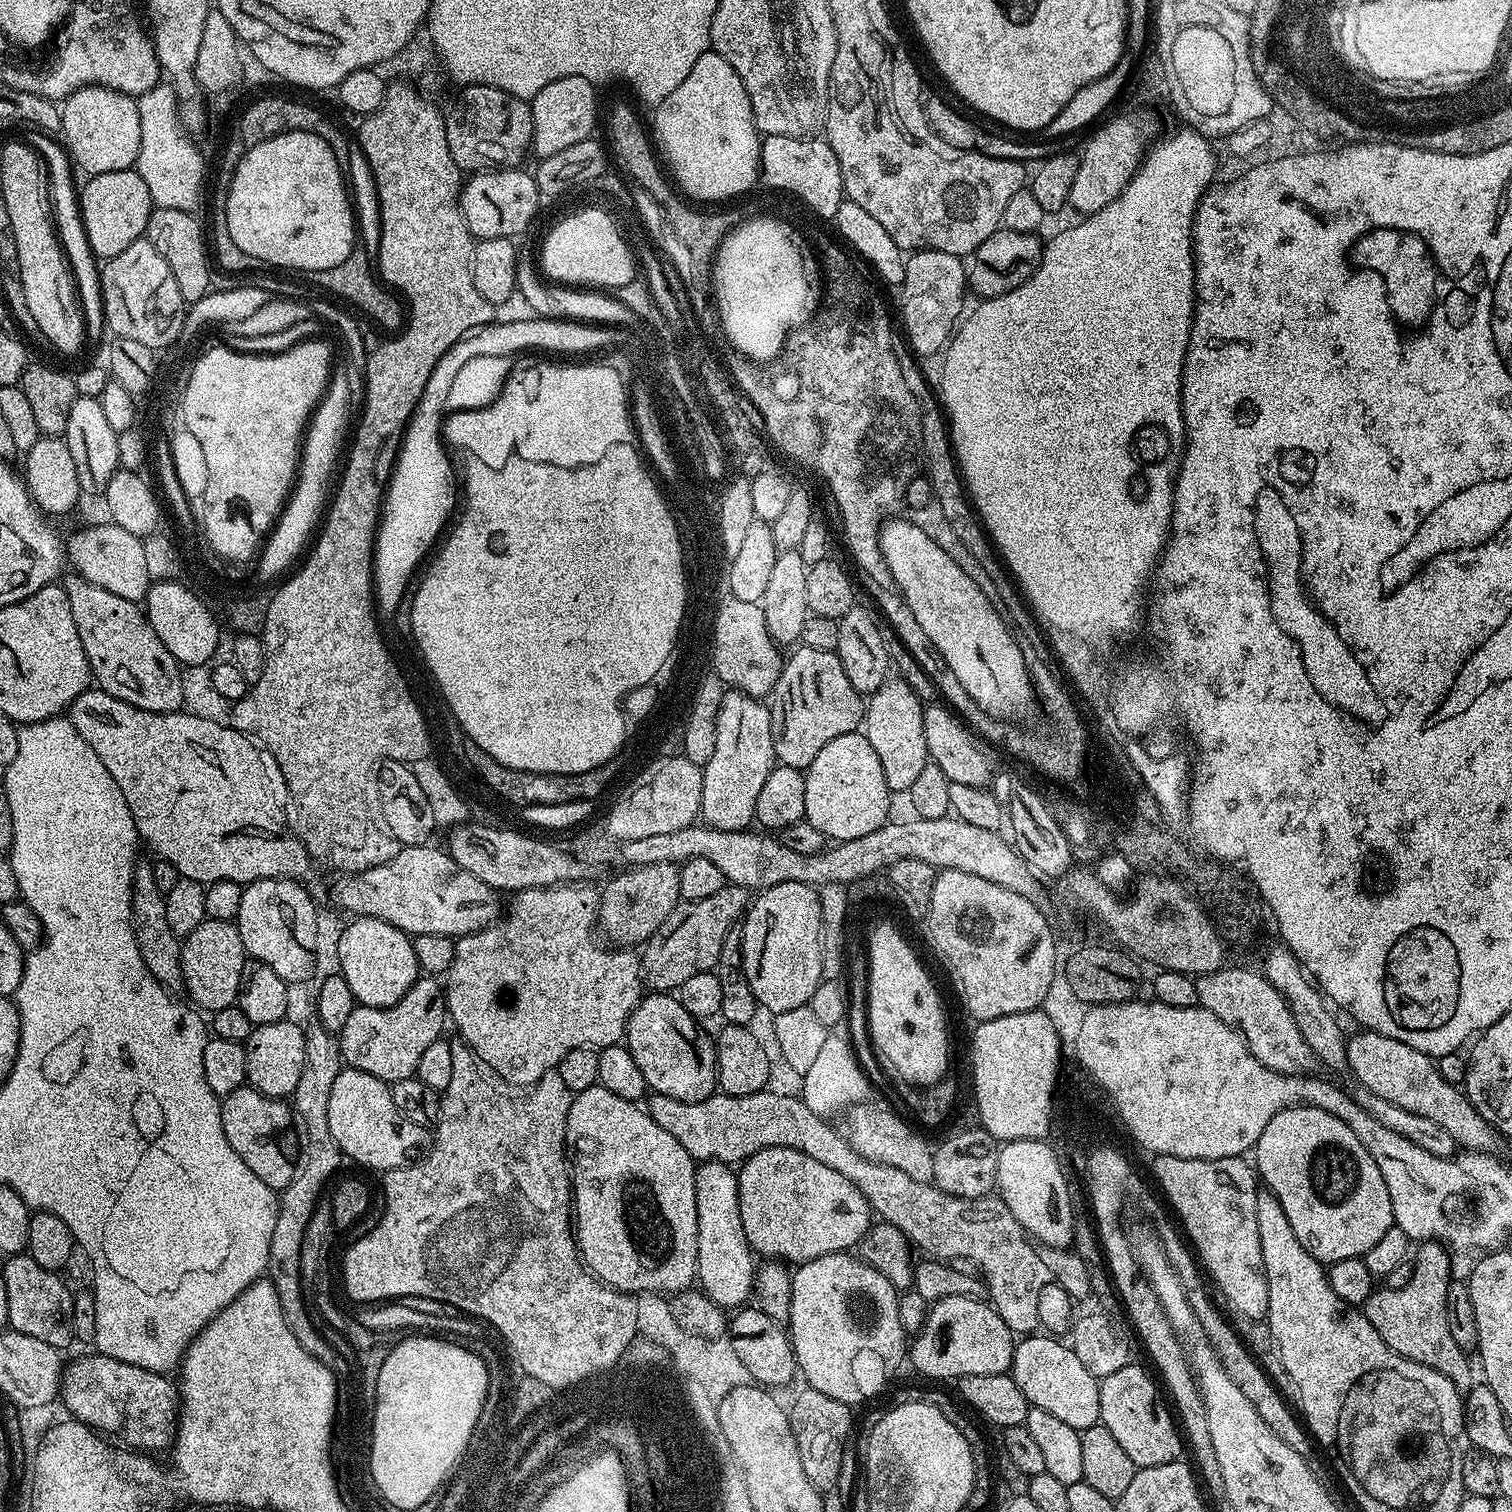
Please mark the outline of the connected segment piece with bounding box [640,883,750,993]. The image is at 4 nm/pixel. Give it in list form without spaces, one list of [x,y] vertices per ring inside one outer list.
[[[725,883],[718,894],[710,894],[710,898],[701,900],[686,900],[676,905],[676,909],[658,926],[658,930],[648,939],[648,943],[643,945],[640,956],[640,971],[645,985],[649,984],[649,989],[671,993],[682,986],[689,977],[694,974],[701,974],[703,971],[711,972],[718,962],[718,953],[722,951],[722,942],[726,942],[726,934],[732,927],[747,913],[750,903],[750,892],[740,885]]]

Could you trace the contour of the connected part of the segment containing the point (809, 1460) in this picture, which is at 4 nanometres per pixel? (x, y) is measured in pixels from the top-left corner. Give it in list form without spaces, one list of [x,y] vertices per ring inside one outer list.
[[[805,1387],[793,1402],[788,1412],[788,1421],[798,1446],[798,1458],[806,1478],[814,1482],[821,1490],[835,1489],[844,1472],[844,1447],[848,1444],[848,1435],[852,1432],[852,1412],[849,1405],[838,1402],[838,1398],[829,1398],[827,1394],[818,1394],[818,1390]]]

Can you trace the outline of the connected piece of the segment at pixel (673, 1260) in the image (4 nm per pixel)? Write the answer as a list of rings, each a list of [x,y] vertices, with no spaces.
[[[598,1082],[586,1090],[575,1093],[570,1106],[570,1114],[566,1114],[566,1130],[564,1131],[566,1144],[569,1149],[576,1151],[574,1173],[571,1175],[572,1211],[574,1213],[574,1235],[580,1259],[585,1268],[608,1287],[617,1292],[641,1294],[640,1292],[666,1292],[665,1294],[685,1293],[693,1287],[696,1280],[698,1266],[698,1202],[696,1201],[696,1170],[697,1161],[692,1155],[670,1134],[662,1130],[654,1118],[635,1100],[618,1098],[611,1090],[606,1090]]]

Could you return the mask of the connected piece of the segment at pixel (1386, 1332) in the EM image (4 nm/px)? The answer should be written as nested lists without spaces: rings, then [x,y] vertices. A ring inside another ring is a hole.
[[[1425,1240],[1417,1248],[1420,1249],[1417,1252],[1415,1249],[1411,1261],[1410,1282],[1406,1282],[1406,1286],[1401,1288],[1381,1286],[1373,1290],[1362,1306],[1364,1317],[1368,1319],[1370,1326],[1374,1326],[1374,1330],[1378,1330],[1382,1342],[1386,1342],[1390,1350],[1422,1366],[1430,1366],[1438,1370],[1438,1374],[1446,1374],[1446,1378],[1456,1384],[1460,1393],[1467,1394],[1474,1383],[1474,1364],[1473,1361],[1472,1364],[1468,1361],[1469,1353],[1460,1348],[1450,1335],[1448,1317],[1448,1287],[1454,1282],[1453,1257],[1449,1249],[1436,1240]]]

